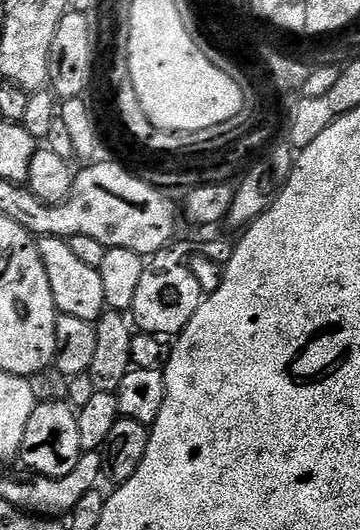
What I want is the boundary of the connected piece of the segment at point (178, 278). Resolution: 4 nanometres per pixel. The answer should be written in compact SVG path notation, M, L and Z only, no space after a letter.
M181 241L169 244L158 254L151 256L145 264L130 312L133 326L141 334L161 339L179 335L204 300L204 292L202 293L197 277L186 267L186 257L191 253L192 247L188 242Z

